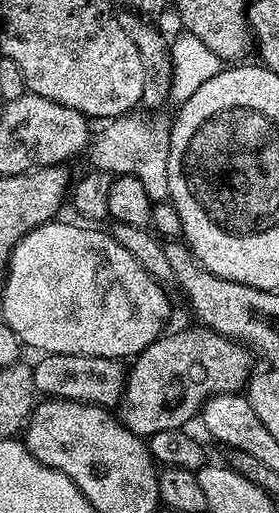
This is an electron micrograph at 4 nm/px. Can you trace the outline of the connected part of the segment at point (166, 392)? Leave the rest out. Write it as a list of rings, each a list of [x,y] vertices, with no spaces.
[[[194,326],[183,328],[180,332],[168,331],[159,337],[144,352],[134,357],[127,374],[127,384],[123,387],[123,396],[117,405],[119,421],[133,434],[149,438],[153,434],[161,434],[161,430],[183,428],[191,419],[198,417],[203,410],[203,403],[226,392],[238,393],[246,389],[248,380],[253,375],[250,348],[237,340],[230,340],[214,332],[212,328]]]

